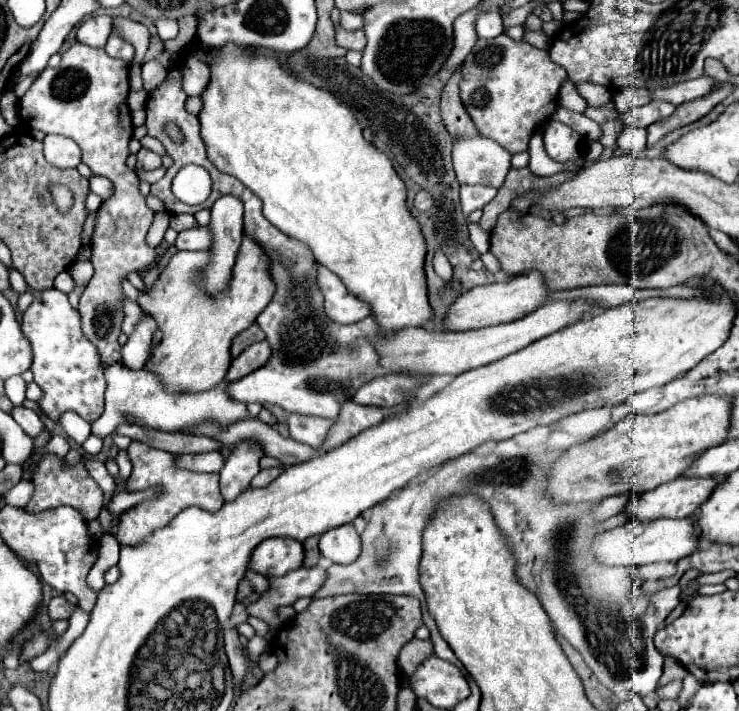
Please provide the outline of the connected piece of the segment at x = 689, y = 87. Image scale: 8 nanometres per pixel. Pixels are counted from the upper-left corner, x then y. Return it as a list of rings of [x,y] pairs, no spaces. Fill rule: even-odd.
[[[697,77],[687,83],[671,85],[671,87],[661,87],[661,89],[651,89],[651,95],[655,101],[671,101],[675,105],[681,105],[685,101],[695,101],[705,95],[709,95],[717,85],[717,79],[713,77]]]

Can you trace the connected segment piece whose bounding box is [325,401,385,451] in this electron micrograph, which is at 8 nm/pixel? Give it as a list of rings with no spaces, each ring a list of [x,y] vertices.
[[[345,401],[343,409],[333,423],[329,437],[325,441],[325,449],[335,449],[347,443],[351,437],[359,435],[361,431],[379,425],[385,419],[385,409],[373,405],[357,405],[353,401]]]

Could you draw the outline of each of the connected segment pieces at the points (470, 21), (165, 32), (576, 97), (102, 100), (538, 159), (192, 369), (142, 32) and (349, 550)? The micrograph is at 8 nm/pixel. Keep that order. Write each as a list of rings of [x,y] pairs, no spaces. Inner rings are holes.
[[[485,1],[473,9],[473,11],[467,11],[463,13],[457,21],[455,21],[455,45],[453,45],[453,51],[451,51],[451,57],[447,59],[447,65],[443,69],[451,69],[451,67],[457,67],[459,63],[465,61],[467,53],[473,49],[473,45],[477,43],[477,33],[475,33],[475,17],[483,11],[483,5]]]
[[[167,19],[157,21],[155,27],[157,27],[157,33],[159,33],[159,37],[161,37],[163,41],[167,41],[167,39],[175,39],[179,32],[178,24],[175,23],[175,21],[167,21]]]
[[[567,81],[563,87],[561,87],[561,95],[559,95],[559,103],[569,109],[569,111],[575,111],[575,113],[585,113],[587,109],[587,103],[583,101],[583,97],[577,93],[575,85],[571,81]]]
[[[75,43],[71,49],[67,49],[61,57],[59,67],[51,69],[47,67],[31,85],[31,89],[25,93],[25,97],[19,103],[19,117],[33,129],[39,129],[43,133],[55,133],[63,137],[71,137],[83,151],[83,163],[101,177],[107,177],[115,193],[111,199],[103,201],[97,213],[95,233],[91,239],[91,263],[95,265],[95,275],[85,287],[81,299],[79,299],[79,317],[81,317],[81,329],[83,335],[97,347],[99,359],[103,367],[109,367],[121,359],[121,345],[117,343],[117,337],[121,333],[121,319],[123,311],[119,309],[119,297],[123,297],[121,291],[121,279],[129,271],[143,271],[155,263],[155,249],[145,243],[145,235],[153,221],[153,211],[147,209],[145,197],[139,193],[139,177],[133,169],[127,167],[129,157],[129,139],[133,135],[133,123],[131,123],[131,111],[125,103],[129,93],[129,63],[121,59],[113,59],[105,53],[105,49],[91,49],[83,43]]]
[[[537,131],[531,141],[529,141],[529,169],[535,175],[553,175],[553,173],[561,173],[561,171],[577,171],[579,163],[577,161],[569,161],[569,163],[557,163],[553,161],[543,147],[543,135]]]
[[[243,237],[229,289],[227,293],[219,293],[219,297],[207,297],[195,283],[197,269],[205,267],[207,261],[209,251],[177,251],[171,257],[169,265],[161,271],[159,279],[153,283],[153,287],[141,291],[141,295],[137,297],[137,305],[157,321],[153,353],[143,371],[153,373],[169,393],[199,393],[217,387],[225,379],[231,363],[231,341],[255,323],[261,309],[271,301],[271,289],[275,289],[275,285],[271,285],[271,277],[267,277],[267,269],[263,269],[263,253],[259,253],[255,241],[247,241],[247,237]]]
[[[120,19],[113,21],[112,30],[134,46],[135,56],[133,62],[142,66],[151,39],[147,27],[131,19]]]
[[[341,525],[339,529],[331,529],[321,535],[319,549],[321,555],[331,559],[333,563],[349,565],[361,553],[361,539],[353,525]]]

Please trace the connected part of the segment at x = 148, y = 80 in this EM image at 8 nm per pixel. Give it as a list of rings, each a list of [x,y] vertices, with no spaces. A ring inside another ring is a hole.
[[[149,61],[143,65],[143,83],[147,93],[157,89],[157,85],[161,85],[165,77],[167,77],[167,69],[159,61]]]

